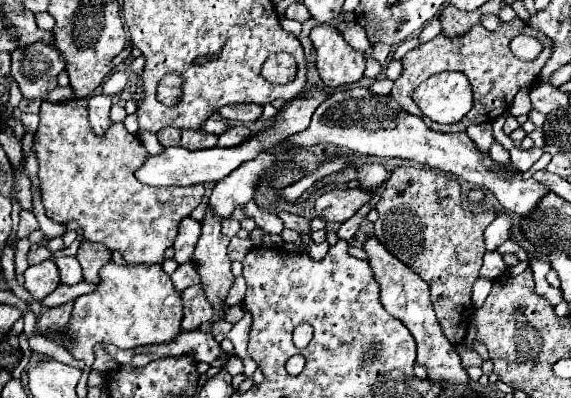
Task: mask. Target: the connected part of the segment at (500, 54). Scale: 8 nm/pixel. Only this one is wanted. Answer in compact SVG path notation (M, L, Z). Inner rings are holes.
M514 18L512 22L504 22L498 30L490 32L486 28L482 28L480 24L472 26L464 36L456 36L456 38L446 38L444 34L438 34L434 40L420 44L418 48L410 50L404 56L404 72L402 76L394 82L394 88L390 92L392 100L396 100L398 104L402 104L402 108L406 108L406 112L420 116L422 120L426 118L422 114L422 110L412 102L412 94L414 90L428 80L432 74L440 74L440 72L462 72L468 76L470 84L472 84L472 92L474 92L474 108L468 112L468 116L464 120L460 120L454 126L446 126L446 132L464 132L470 124L482 124L482 122L494 122L498 116L502 116L510 106L514 96L518 94L520 88L532 88L538 82L538 74L544 68L546 60L552 54L552 40L548 36L544 36L542 32L532 30L526 22ZM518 34L530 34L536 36L538 40L542 40L544 44L544 54L540 54L534 62L522 62L518 60L512 52L510 52L510 40Z

